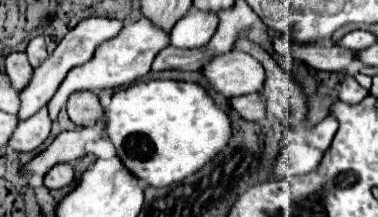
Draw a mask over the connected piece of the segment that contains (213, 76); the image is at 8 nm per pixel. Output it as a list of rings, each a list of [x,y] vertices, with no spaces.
[[[230,49],[200,69],[206,81],[226,99],[258,93],[264,85],[264,67],[248,53]]]

